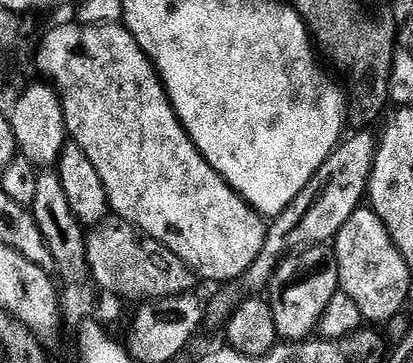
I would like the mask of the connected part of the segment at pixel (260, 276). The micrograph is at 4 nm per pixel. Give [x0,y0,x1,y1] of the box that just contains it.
[205,132,378,327]

